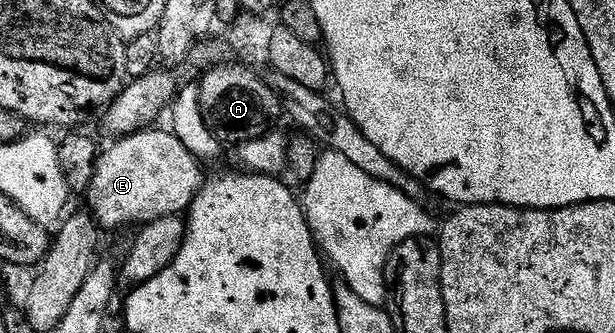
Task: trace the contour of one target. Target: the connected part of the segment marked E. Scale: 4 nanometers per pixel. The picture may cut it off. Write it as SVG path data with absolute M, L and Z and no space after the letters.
M149 127L140 130L139 133L132 133L128 137L121 137L109 149L105 148L100 154L100 162L96 165L94 171L94 183L90 183L86 200L88 200L87 208L90 210L93 217L96 218L96 224L100 226L101 230L108 231L108 229L124 229L127 225L136 225L135 227L143 227L149 221L157 221L163 217L175 217L183 214L185 211L192 208L192 201L200 194L200 189L204 186L206 174L204 174L205 166L202 164L200 158L196 157L190 151L186 151L186 147L182 147L182 143L176 138L175 133L169 131L167 128L156 129L157 127Z

